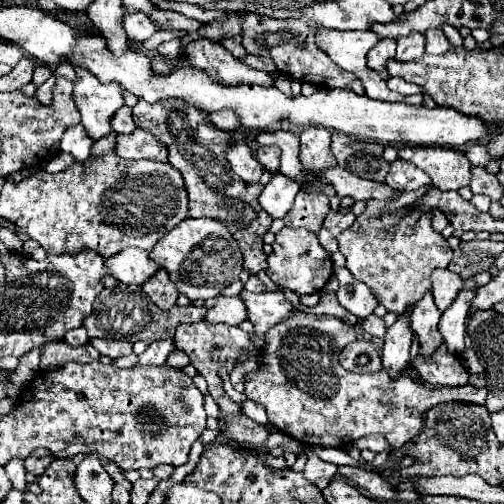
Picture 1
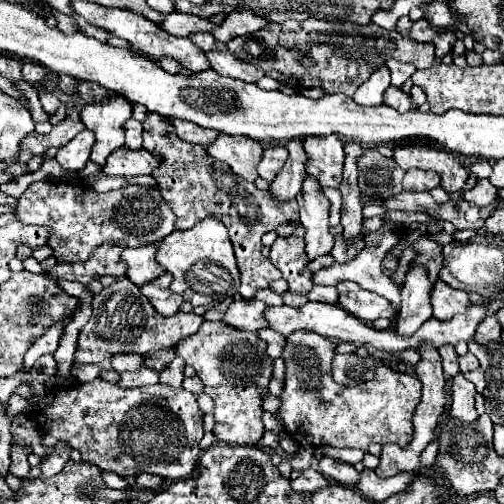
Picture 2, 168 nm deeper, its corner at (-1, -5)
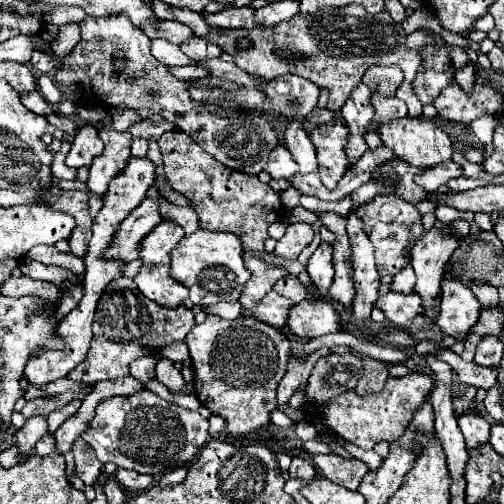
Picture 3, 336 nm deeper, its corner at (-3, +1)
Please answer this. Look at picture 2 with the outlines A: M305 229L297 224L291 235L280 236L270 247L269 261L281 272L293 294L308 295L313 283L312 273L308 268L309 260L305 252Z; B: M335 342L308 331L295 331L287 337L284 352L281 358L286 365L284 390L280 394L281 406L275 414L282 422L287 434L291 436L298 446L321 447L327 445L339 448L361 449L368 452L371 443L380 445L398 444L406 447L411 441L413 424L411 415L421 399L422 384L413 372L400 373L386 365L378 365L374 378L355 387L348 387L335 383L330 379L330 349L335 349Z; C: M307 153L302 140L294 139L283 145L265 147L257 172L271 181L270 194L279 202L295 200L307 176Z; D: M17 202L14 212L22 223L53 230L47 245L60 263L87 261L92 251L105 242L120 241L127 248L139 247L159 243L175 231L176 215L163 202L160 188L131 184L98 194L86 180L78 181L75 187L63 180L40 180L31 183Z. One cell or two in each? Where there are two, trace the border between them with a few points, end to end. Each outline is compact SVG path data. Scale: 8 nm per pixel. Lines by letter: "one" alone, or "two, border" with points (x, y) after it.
A: one
B: one
C: two, border (283, 145), (286, 151), (286, 160), (272, 182)
D: one

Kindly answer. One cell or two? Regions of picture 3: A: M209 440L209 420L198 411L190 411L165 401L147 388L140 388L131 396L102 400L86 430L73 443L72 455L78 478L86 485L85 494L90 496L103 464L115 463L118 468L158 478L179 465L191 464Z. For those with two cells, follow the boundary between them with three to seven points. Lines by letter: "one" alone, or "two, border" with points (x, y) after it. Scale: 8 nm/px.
A: two, border (80, 439), (93, 450), (95, 456), (103, 463)

